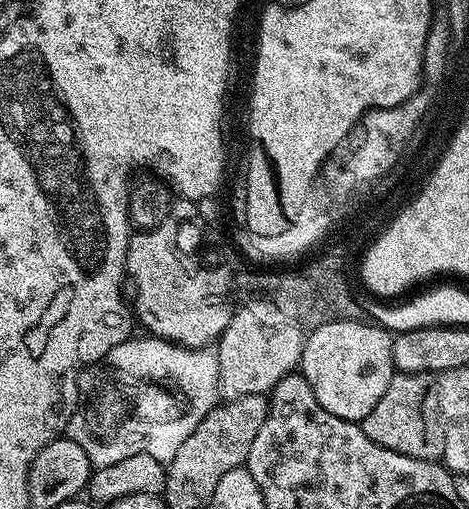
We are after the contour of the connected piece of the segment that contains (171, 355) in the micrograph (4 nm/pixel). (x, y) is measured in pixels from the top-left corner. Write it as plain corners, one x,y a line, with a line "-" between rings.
132,337
121,345
109,349
109,353
104,359
100,359
94,365
88,366
79,376
79,393
81,398
79,404
75,406
73,417
67,422
66,434
73,441
77,441
77,445
81,445
81,449
85,449
92,468
113,465
117,461
125,461
125,457
133,457
137,453
145,453
149,457
157,457
159,463
166,465
170,463
171,458
177,453
177,449
181,449
185,437
189,437
189,433
193,433
193,429
197,429
199,422
210,413
212,407
216,406
217,388
219,385
219,356
214,350
181,347
177,343
172,343
169,339
160,339
158,337
146,338
138,339
138,337

